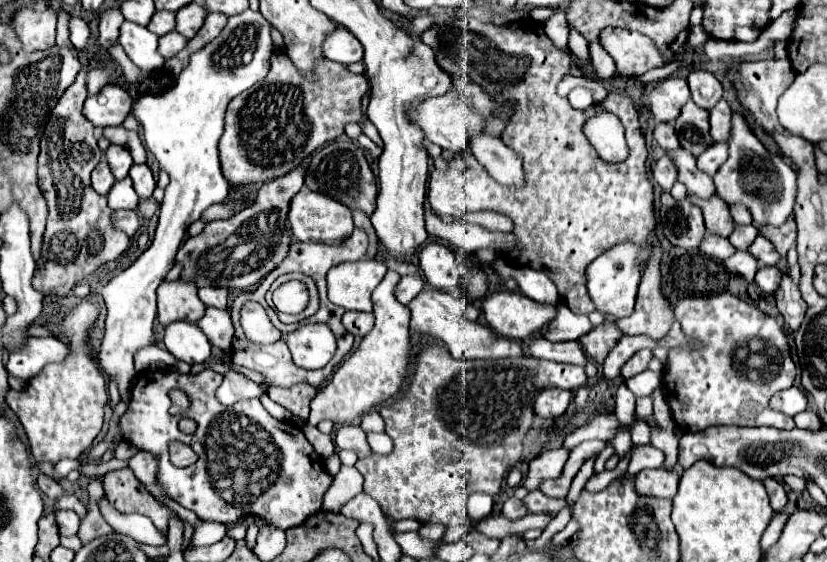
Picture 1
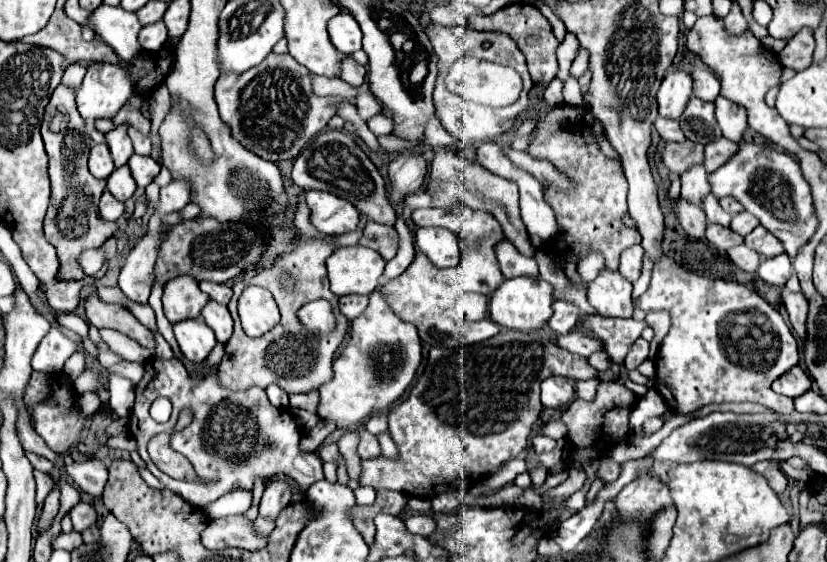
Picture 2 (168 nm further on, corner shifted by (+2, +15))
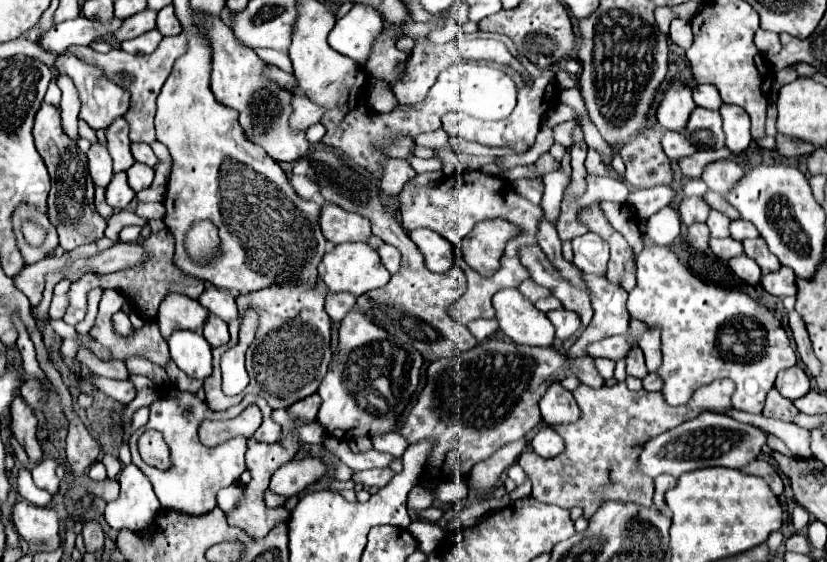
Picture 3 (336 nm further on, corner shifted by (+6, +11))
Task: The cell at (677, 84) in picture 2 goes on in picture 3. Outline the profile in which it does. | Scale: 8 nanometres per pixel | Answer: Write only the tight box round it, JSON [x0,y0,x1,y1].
[656,86,696,132]

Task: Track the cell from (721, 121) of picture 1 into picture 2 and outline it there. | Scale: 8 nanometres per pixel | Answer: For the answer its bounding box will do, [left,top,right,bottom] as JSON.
[716,96,746,142]

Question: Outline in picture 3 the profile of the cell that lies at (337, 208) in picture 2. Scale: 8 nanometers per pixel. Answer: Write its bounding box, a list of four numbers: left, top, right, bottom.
[320,204,372,244]

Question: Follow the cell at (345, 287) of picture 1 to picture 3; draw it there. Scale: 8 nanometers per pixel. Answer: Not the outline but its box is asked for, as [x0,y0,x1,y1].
[320,242,390,296]

